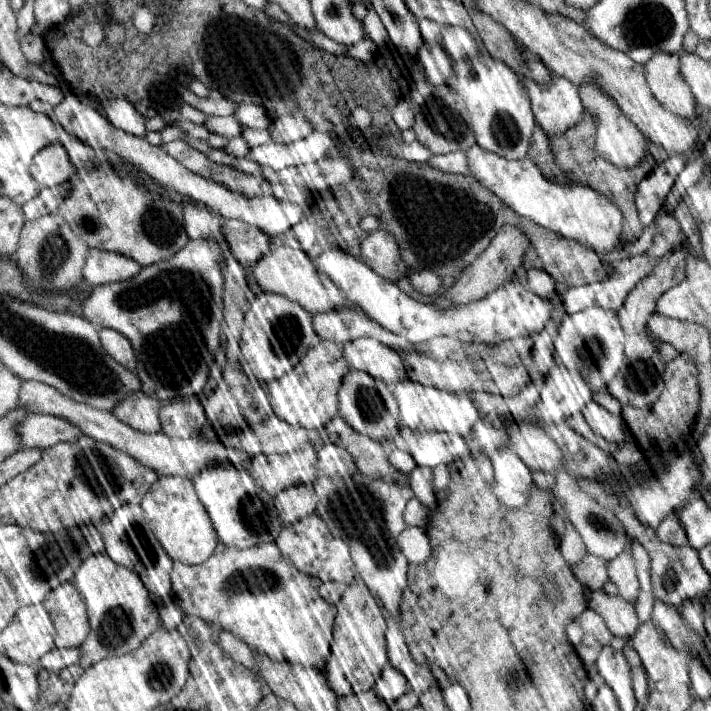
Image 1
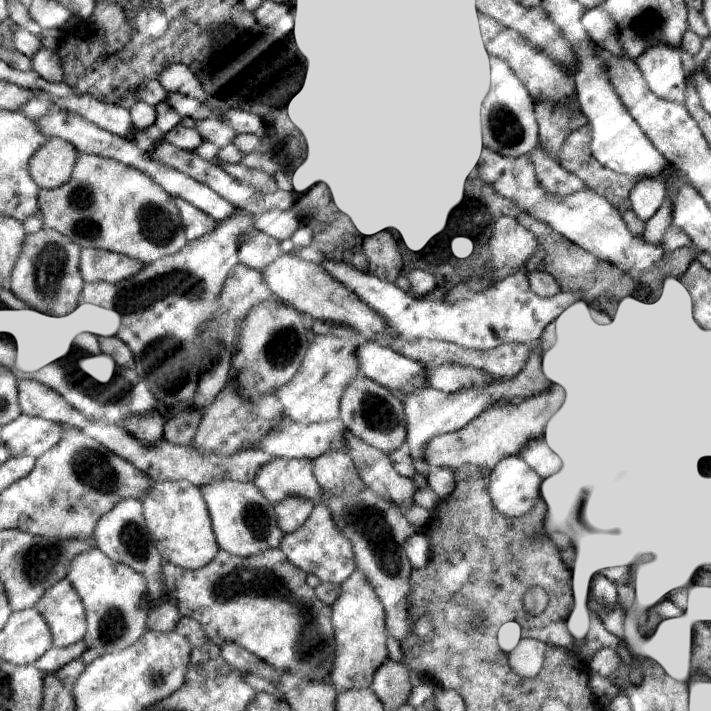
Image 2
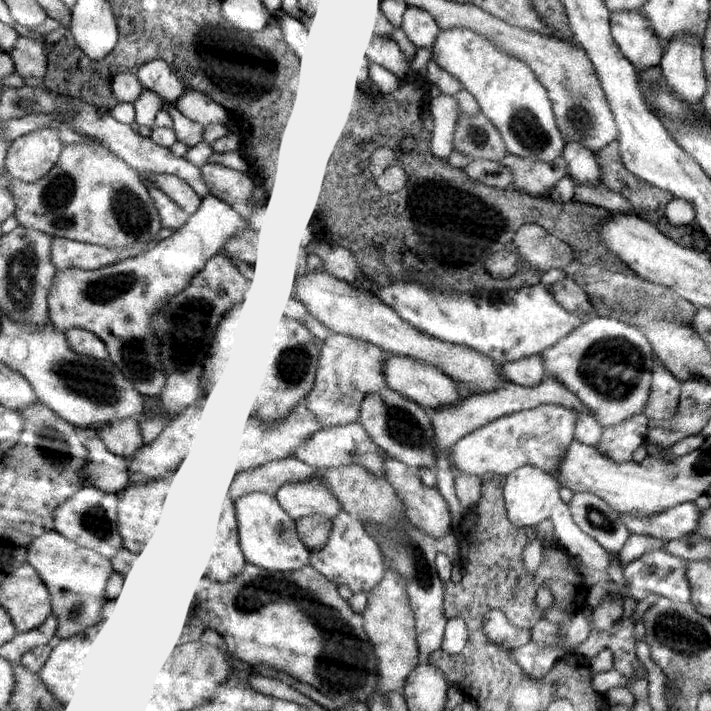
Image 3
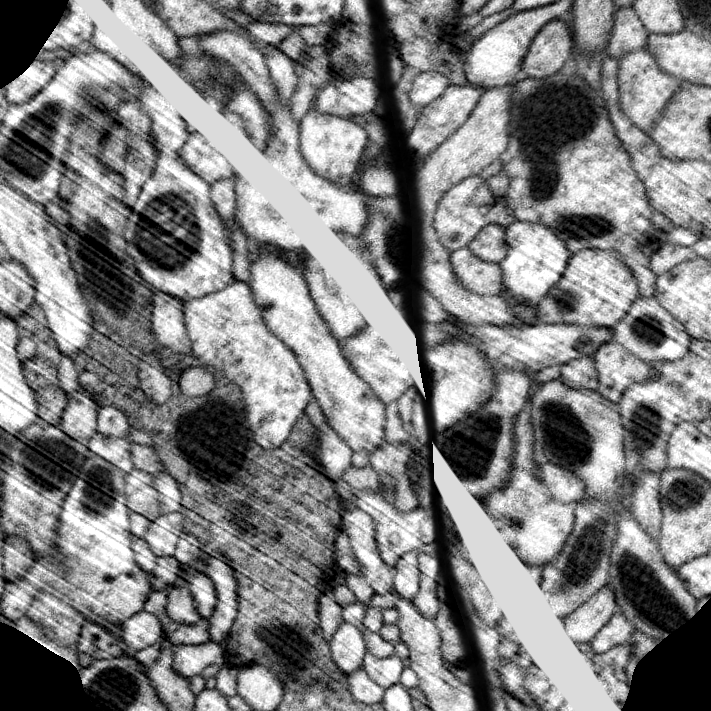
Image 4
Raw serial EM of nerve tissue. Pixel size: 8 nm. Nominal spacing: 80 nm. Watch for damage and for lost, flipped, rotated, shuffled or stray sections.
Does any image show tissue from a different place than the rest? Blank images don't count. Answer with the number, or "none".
none

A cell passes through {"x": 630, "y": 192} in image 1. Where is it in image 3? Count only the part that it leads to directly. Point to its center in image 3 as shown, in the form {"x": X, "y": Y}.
{"x": 648, "y": 202}

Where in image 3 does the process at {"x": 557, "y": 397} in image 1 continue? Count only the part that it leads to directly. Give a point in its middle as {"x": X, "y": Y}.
{"x": 541, "y": 436}

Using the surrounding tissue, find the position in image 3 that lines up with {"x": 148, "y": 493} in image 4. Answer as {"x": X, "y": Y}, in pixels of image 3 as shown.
{"x": 480, "y": 145}

